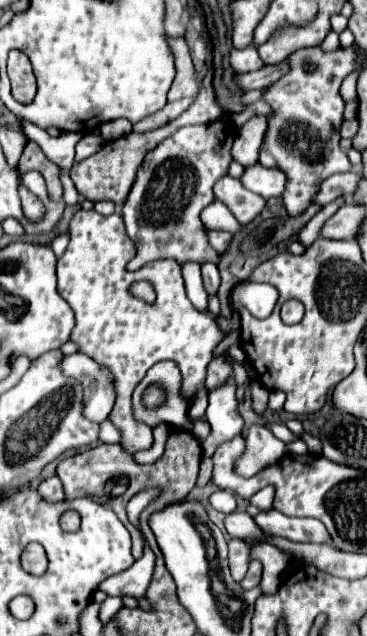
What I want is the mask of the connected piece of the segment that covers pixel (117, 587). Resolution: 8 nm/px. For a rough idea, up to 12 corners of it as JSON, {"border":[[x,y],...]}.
{"border":[[144,549],[126,571],[98,585],[106,595],[144,597],[154,553]]}

